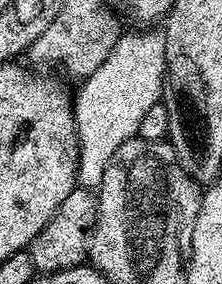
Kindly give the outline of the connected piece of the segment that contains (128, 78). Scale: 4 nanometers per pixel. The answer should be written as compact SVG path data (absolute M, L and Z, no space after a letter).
M139 30L143 32L124 31L120 35L117 46L82 81L79 88L79 96L74 97L73 107L75 110L75 125L79 131L79 178L78 183L84 188L92 190L98 189L101 178L105 178L105 166L117 154L117 150L125 142L129 142L138 133L141 126L141 118L153 105L160 103L161 97L165 92L165 77L167 75L167 59L165 58L165 38L155 30Z

